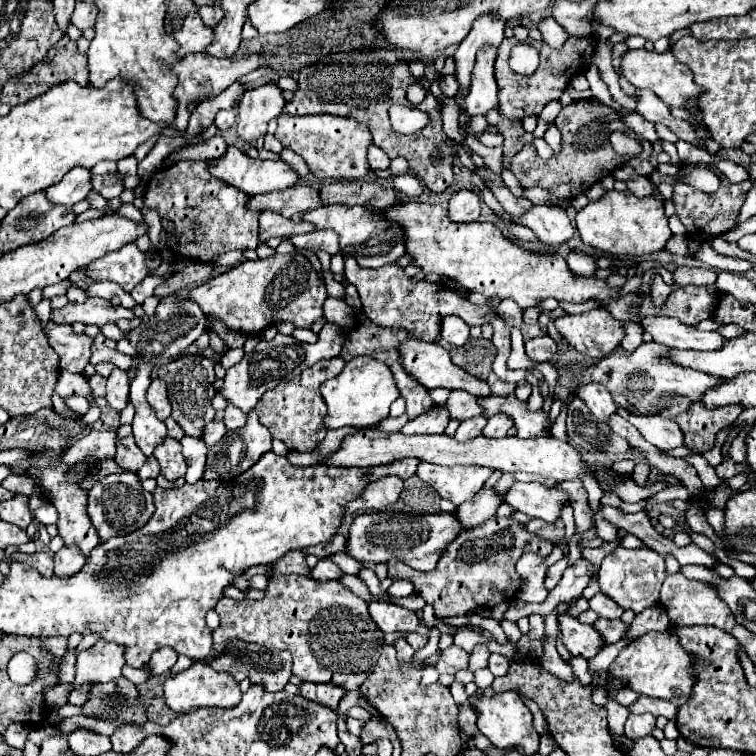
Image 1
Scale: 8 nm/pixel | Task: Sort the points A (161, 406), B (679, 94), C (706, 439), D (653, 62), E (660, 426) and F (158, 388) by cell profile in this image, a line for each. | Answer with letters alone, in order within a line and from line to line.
A F
B D
C
E

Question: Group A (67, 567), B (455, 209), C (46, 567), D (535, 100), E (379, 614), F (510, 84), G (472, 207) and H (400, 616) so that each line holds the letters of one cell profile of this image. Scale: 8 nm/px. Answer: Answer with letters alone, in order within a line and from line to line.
A
B G
C
D F
E H

